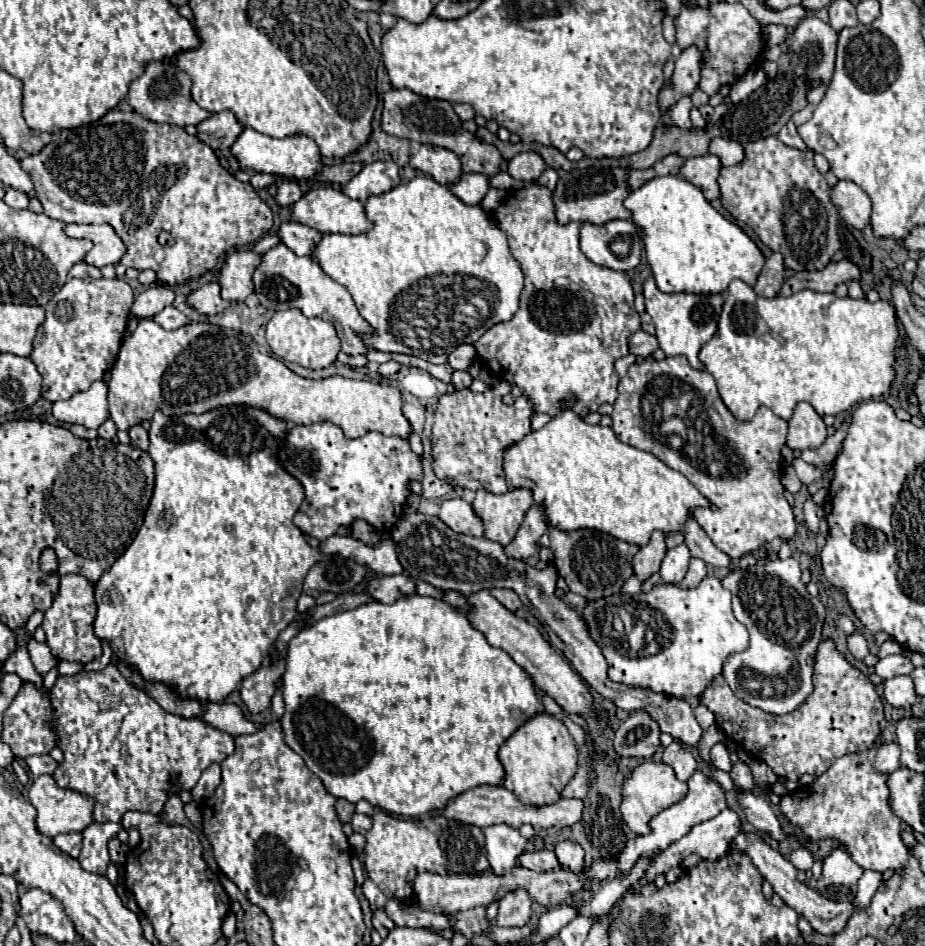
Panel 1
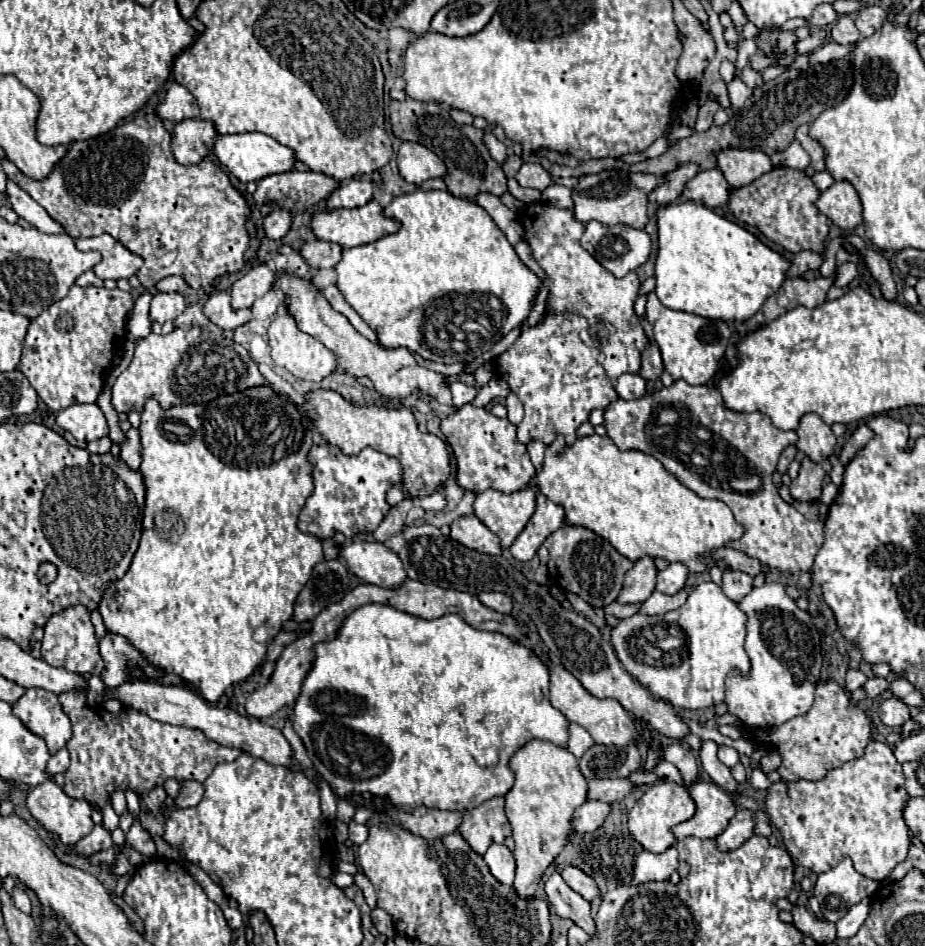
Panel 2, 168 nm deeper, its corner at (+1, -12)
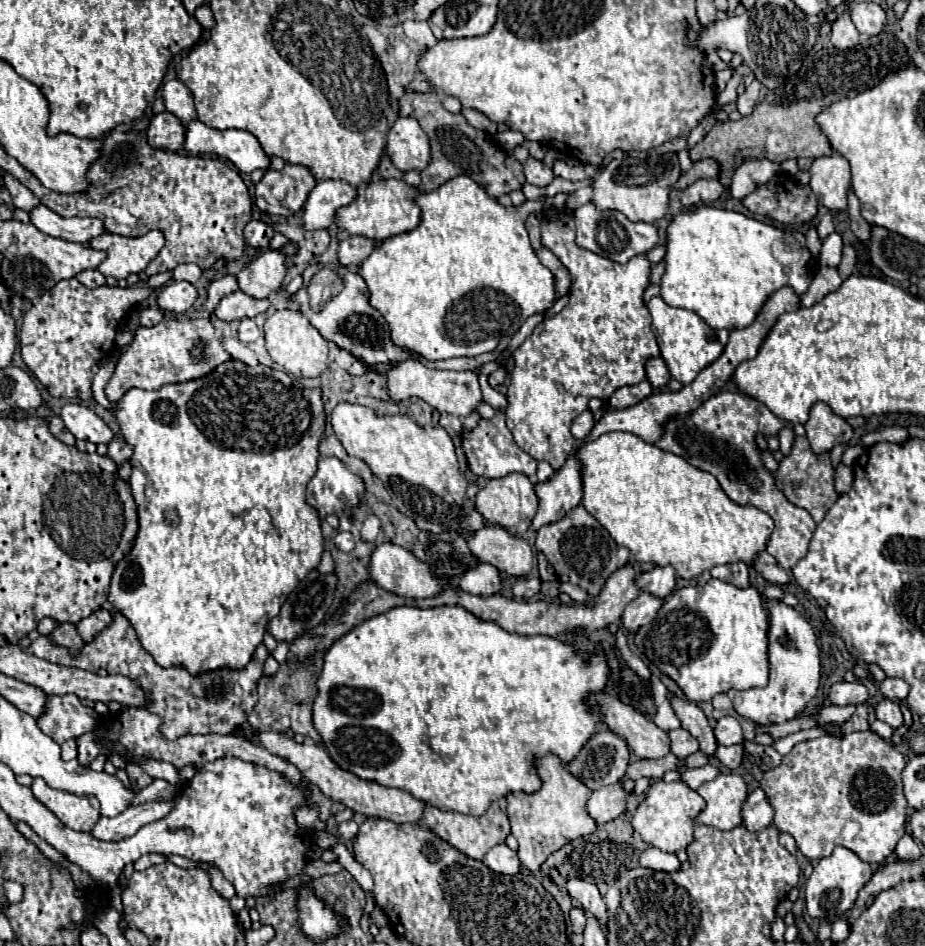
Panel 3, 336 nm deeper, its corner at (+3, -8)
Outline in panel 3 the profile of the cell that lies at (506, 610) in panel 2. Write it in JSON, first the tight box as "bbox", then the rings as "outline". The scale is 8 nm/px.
{"bbox":[459,563,499,595],"outline":[[[477,563],[475,567],[467,569],[465,573],[461,573],[459,577],[459,587],[465,593],[473,593],[473,595],[489,595],[489,593],[499,593],[499,571],[489,565],[489,563]]]}

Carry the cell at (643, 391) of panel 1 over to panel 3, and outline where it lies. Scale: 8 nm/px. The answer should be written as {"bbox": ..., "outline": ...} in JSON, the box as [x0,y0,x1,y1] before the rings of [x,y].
{"bbox":[657,391,815,571],"outline":[[[723,391],[723,393],[717,393],[711,399],[707,399],[697,411],[693,411],[693,413],[689,413],[685,417],[673,417],[665,425],[665,435],[661,437],[661,441],[657,445],[663,451],[675,453],[679,457],[685,457],[691,465],[695,465],[699,469],[705,469],[711,475],[715,475],[719,485],[723,487],[723,491],[735,503],[739,503],[739,505],[755,505],[757,509],[763,509],[765,513],[769,513],[773,517],[773,521],[775,521],[775,531],[773,531],[773,535],[769,539],[767,551],[777,559],[777,563],[783,569],[791,571],[795,567],[795,563],[807,555],[807,549],[809,549],[809,543],[811,543],[811,537],[813,537],[813,531],[815,531],[815,521],[809,515],[809,511],[799,509],[793,503],[789,503],[785,499],[785,495],[775,487],[775,481],[773,481],[771,473],[765,469],[765,465],[761,461],[759,447],[755,443],[755,435],[757,433],[761,433],[763,437],[769,437],[769,435],[777,435],[779,429],[783,429],[783,427],[789,427],[789,423],[785,423],[779,417],[775,417],[763,403],[759,403],[759,401],[755,401],[755,399],[747,397],[747,395],[741,395],[741,393]]]}

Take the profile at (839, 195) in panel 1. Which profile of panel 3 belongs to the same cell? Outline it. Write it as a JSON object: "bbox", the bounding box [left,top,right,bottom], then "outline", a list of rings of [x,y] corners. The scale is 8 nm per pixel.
{"bbox":[809,155,851,211],"outline":[[[835,155],[813,159],[809,175],[811,191],[821,205],[829,211],[845,209],[845,197],[851,187],[851,169],[847,159]]]}

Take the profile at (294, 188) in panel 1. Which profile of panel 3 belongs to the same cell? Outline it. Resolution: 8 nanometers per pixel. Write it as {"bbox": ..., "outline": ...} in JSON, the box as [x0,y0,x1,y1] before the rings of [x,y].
{"bbox":[243,221,273,249],"outline":[[[249,221],[243,229],[243,239],[249,247],[263,249],[269,247],[269,241],[273,237],[273,227],[263,223],[263,221]]]}

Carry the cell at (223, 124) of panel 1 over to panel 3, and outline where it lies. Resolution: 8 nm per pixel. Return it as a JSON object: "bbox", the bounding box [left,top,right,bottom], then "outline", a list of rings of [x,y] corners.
{"bbox":[147,113,185,151],"outline":[[[159,113],[147,127],[147,141],[155,149],[183,151],[181,141],[185,139],[185,127],[171,113]]]}

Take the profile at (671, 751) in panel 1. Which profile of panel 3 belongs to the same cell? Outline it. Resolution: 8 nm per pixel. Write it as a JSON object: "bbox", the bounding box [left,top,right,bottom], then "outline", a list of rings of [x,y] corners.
{"bbox":[669,727,699,757],"outline":[[[683,727],[669,731],[669,737],[671,737],[671,753],[675,753],[677,757],[687,757],[689,753],[695,753],[699,749],[697,739]]]}

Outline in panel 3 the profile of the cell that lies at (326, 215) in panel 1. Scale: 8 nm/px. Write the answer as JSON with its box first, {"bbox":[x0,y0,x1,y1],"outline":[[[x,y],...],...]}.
{"bbox":[337,179,421,239],"outline":[[[375,179],[367,185],[367,189],[359,191],[353,203],[341,207],[337,211],[337,225],[347,229],[349,235],[363,235],[369,239],[389,239],[397,233],[413,231],[421,223],[421,209],[415,203],[415,197],[421,191],[403,179]]]}

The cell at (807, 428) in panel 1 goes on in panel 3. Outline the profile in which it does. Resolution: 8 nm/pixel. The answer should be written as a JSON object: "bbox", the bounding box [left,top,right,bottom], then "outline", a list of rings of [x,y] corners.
{"bbox":[805,401,853,455],"outline":[[[821,401],[813,405],[805,429],[811,449],[817,455],[831,451],[839,443],[847,443],[853,437],[853,427],[847,423],[847,419],[835,415],[831,407]]]}

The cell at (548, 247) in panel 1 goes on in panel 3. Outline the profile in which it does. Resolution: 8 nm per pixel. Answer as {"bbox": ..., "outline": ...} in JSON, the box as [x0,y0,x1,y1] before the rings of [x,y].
{"bbox":[507,215,659,469],"outline":[[[559,215],[555,221],[541,223],[541,239],[561,263],[569,269],[573,285],[571,299],[555,317],[539,323],[533,333],[515,349],[515,369],[511,371],[507,391],[507,427],[511,429],[515,443],[537,461],[551,463],[553,469],[561,469],[569,453],[577,445],[571,435],[571,421],[587,409],[591,397],[609,399],[615,389],[623,385],[637,385],[645,381],[645,363],[651,357],[659,357],[659,345],[651,331],[651,315],[643,301],[643,291],[649,287],[651,261],[645,255],[633,257],[621,265],[607,257],[589,253],[575,243],[575,221],[573,215]]]}

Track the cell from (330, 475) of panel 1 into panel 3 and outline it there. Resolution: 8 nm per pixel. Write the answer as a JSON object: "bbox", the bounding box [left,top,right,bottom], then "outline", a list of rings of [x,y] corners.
{"bbox":[307,457,363,519],"outline":[[[321,457],[317,475],[307,485],[307,501],[325,519],[329,513],[341,515],[345,507],[355,507],[363,495],[363,479],[351,473],[337,457]]]}

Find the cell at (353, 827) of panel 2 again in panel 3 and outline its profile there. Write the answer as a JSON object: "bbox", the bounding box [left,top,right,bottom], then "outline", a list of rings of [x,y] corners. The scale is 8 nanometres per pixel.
{"bbox":[339,819,359,839],"outline":[[[353,819],[339,823],[339,835],[341,835],[341,839],[355,839],[357,831],[359,831],[359,825]]]}

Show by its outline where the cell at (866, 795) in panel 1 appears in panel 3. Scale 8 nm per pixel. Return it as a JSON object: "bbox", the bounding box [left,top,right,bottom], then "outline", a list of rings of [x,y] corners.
{"bbox":[761,731,907,865],"outline":[[[873,731],[823,735],[797,743],[779,767],[763,773],[761,789],[775,809],[773,825],[789,833],[809,861],[829,857],[837,845],[843,845],[863,861],[881,865],[905,833],[907,801],[901,781],[905,765],[893,743]]]}

